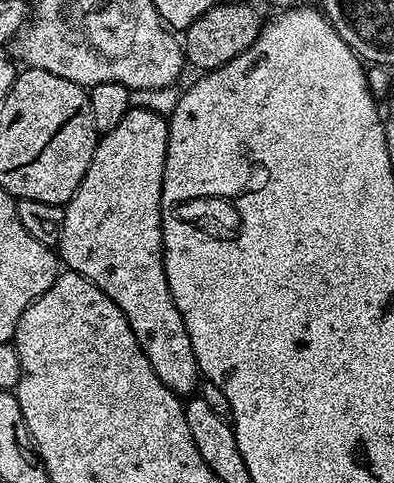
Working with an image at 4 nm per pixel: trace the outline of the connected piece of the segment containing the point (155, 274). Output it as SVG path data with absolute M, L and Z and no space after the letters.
M137 106L130 107L115 130L104 133L98 139L83 182L64 205L59 256L68 271L86 276L99 286L99 290L103 290L103 294L107 294L107 298L111 298L111 302L115 302L115 306L119 306L119 310L123 310L143 354L147 354L147 362L151 362L151 370L159 374L159 382L163 382L163 386L171 389L176 396L189 398L199 388L195 350L191 350L189 331L167 286L165 254L161 246L161 191L168 141L168 119L149 108Z

